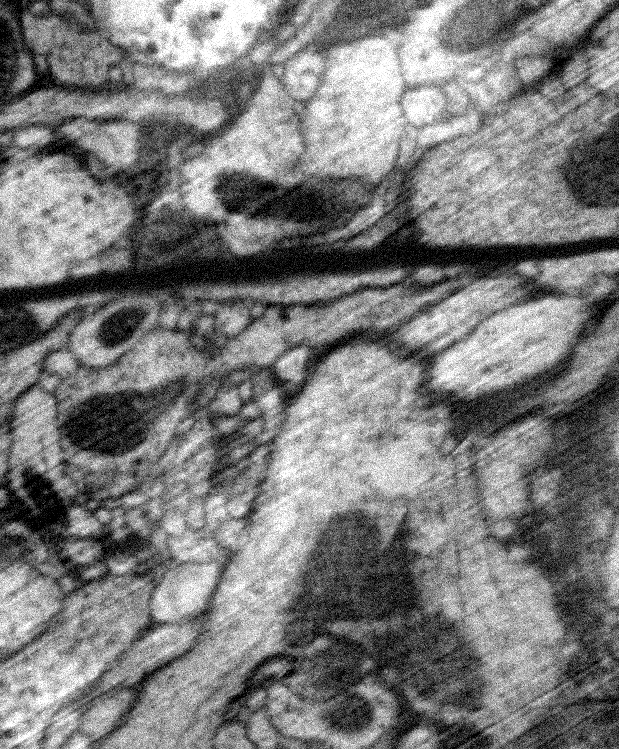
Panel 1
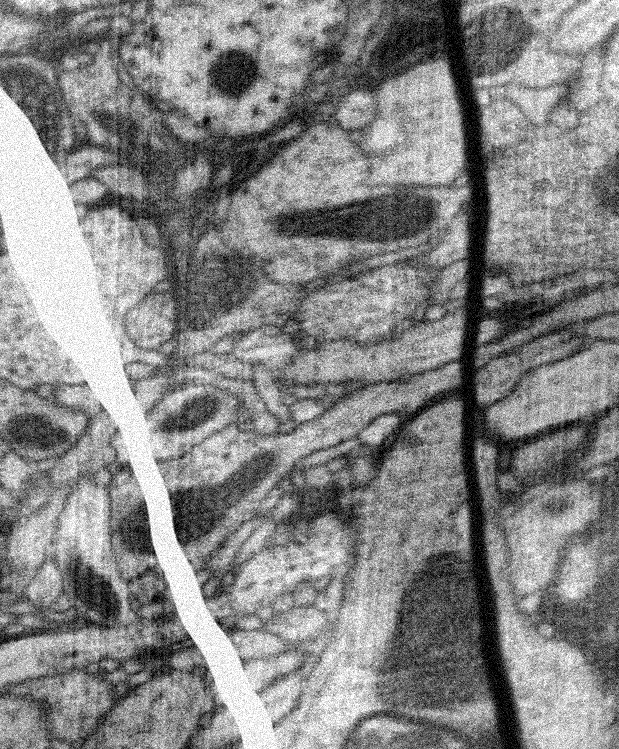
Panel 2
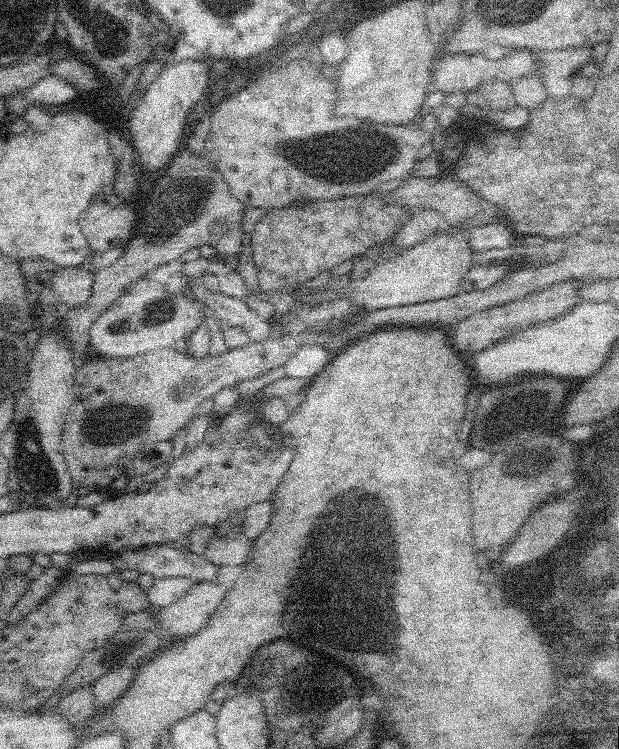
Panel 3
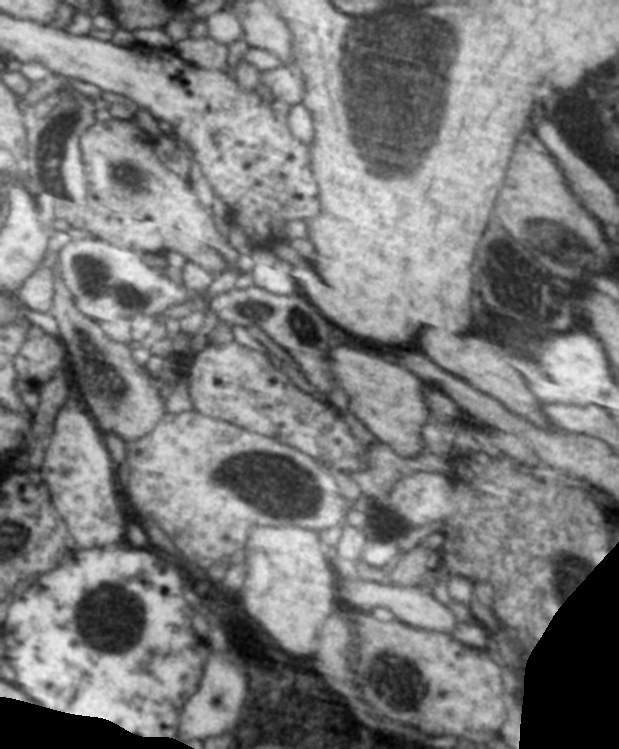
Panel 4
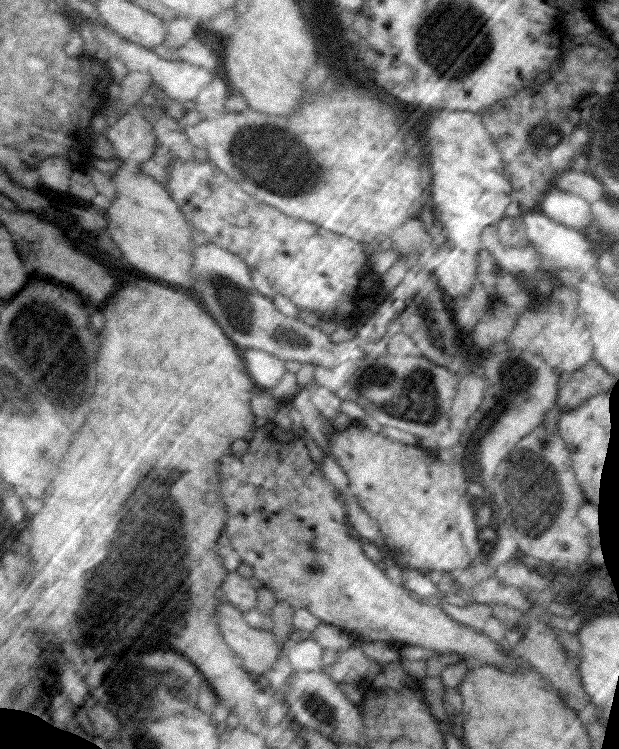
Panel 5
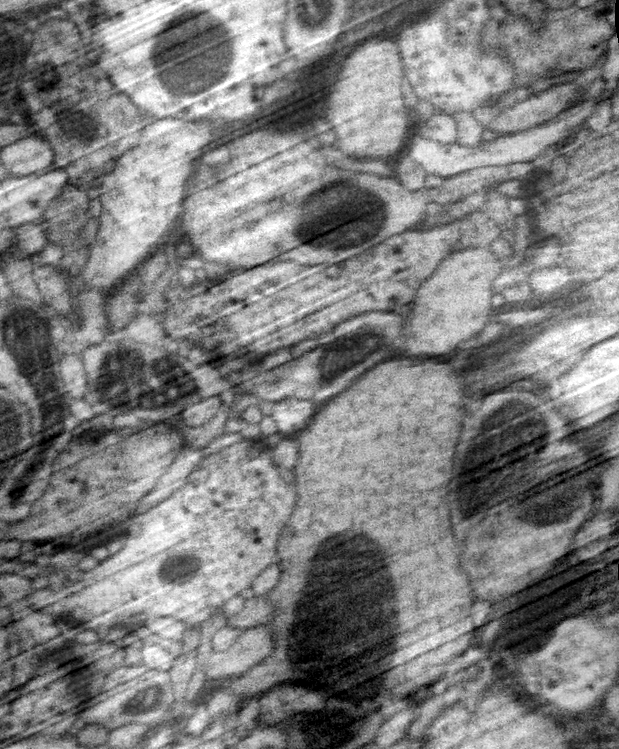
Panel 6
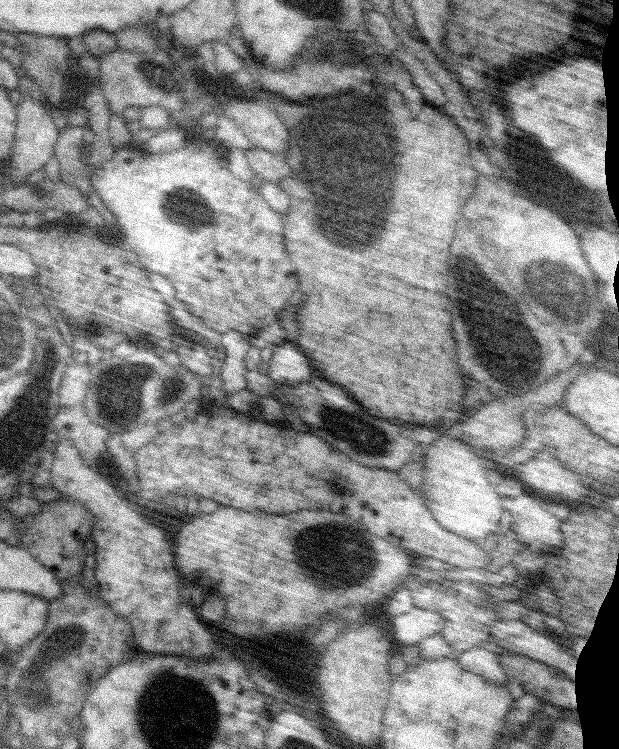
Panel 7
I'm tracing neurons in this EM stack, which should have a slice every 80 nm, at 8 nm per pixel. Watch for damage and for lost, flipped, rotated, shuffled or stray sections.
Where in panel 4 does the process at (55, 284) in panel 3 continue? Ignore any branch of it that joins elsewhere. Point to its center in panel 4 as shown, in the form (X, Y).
(37, 293)

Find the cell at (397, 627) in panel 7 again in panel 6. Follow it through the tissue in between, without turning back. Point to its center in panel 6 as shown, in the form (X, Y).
(446, 161)

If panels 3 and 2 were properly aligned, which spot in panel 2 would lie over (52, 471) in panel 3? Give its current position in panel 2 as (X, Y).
(104, 584)

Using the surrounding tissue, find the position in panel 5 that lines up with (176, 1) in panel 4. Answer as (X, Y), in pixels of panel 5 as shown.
(351, 684)

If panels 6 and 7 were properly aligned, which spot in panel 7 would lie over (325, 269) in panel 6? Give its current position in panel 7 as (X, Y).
(317, 507)

